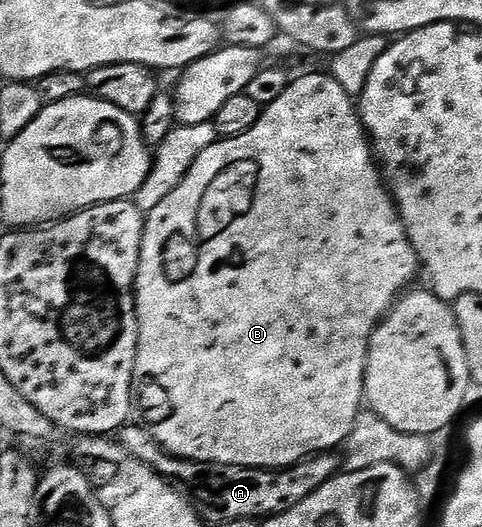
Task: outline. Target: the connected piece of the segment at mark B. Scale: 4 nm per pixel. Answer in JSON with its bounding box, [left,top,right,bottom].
[132,74,421,470]

